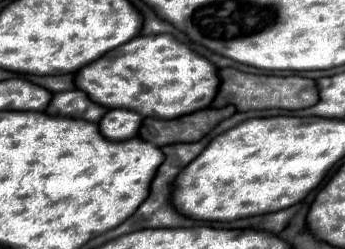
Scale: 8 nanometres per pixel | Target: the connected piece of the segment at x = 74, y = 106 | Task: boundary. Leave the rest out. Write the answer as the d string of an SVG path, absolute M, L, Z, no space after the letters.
M73 89L73 91L55 93L47 107L47 113L49 115L67 115L67 117L77 117L77 119L97 123L107 113L107 109L93 103L81 89Z

